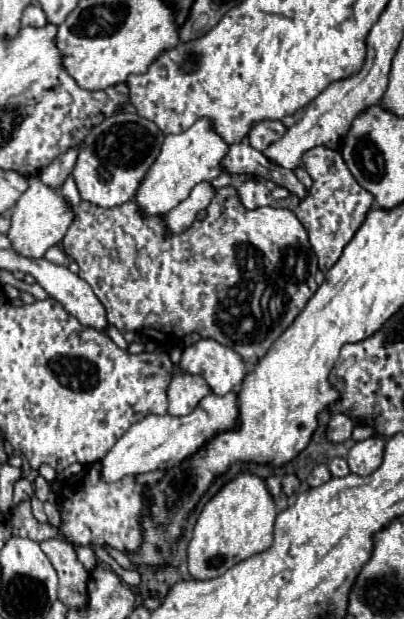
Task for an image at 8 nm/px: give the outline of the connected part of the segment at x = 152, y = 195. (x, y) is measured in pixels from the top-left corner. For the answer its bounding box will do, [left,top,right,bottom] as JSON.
[134,119,228,217]

